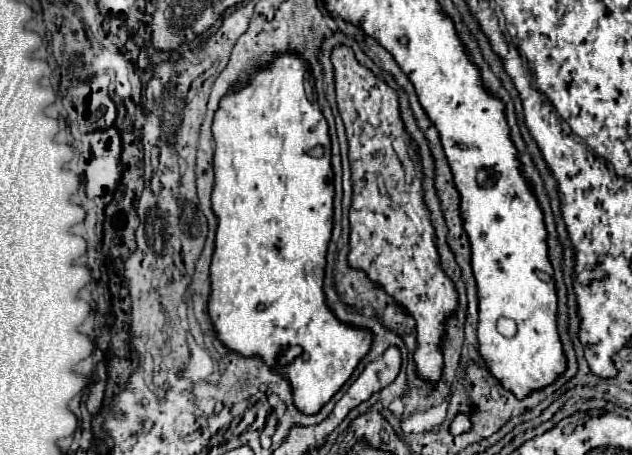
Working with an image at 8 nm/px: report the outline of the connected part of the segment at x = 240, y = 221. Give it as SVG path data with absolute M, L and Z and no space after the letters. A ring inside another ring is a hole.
M285 53L281 57L277 57L267 69L255 71L249 79L249 83L227 95L217 113L215 113L215 121L213 121L213 139L215 139L215 155L213 155L213 167L215 167L215 187L213 187L213 195L211 195L211 207L213 213L217 217L217 233L215 233L215 251L213 251L213 259L211 259L211 297L209 297L209 317L213 321L215 327L215 335L217 339L223 343L223 347L227 347L227 351L235 351L243 357L259 357L265 361L265 365L269 367L277 355L277 351L283 345L299 345L303 349L303 353L289 365L289 385L291 385L291 399L293 405L305 413L305 415L315 415L319 413L329 401L331 397L343 387L343 383L351 377L351 373L355 371L357 363L367 355L369 345L371 345L371 333L369 331L361 331L349 325L343 325L335 319L335 315L329 311L329 307L325 305L325 295L323 295L323 273L325 273L325 255L327 255L327 243L331 239L331 229L333 229L333 171L331 171L331 141L329 141L329 133L327 133L327 121L319 109L317 103L317 91L313 85L313 79L305 77L305 63L303 59L299 59L293 53ZM307 211L315 211L309 213L311 217L297 217L295 223L295 213L307 213Z

